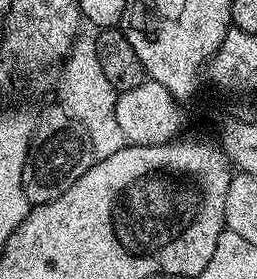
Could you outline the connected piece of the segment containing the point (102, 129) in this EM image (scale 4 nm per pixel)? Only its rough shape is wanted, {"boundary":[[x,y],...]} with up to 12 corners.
{"boundary":[[78,36],[57,93],[96,160],[127,142],[96,40]]}

